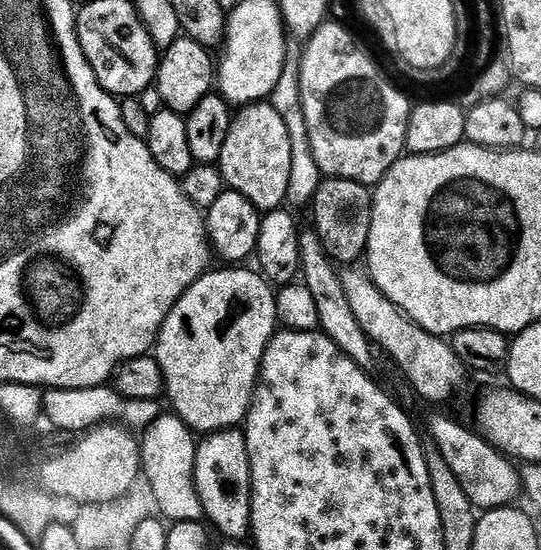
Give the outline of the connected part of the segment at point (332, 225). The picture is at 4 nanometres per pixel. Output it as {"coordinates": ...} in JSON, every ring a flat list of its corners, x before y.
{"coordinates":[[325,177,315,196,310,201,312,208,312,218,316,221,314,233,320,238,324,250,329,258,336,264,356,264,356,262,365,257,368,253,368,241,370,240,370,228,372,227,372,217,374,216,374,194,367,186,363,186,360,182,354,180,346,180,345,178]]}

